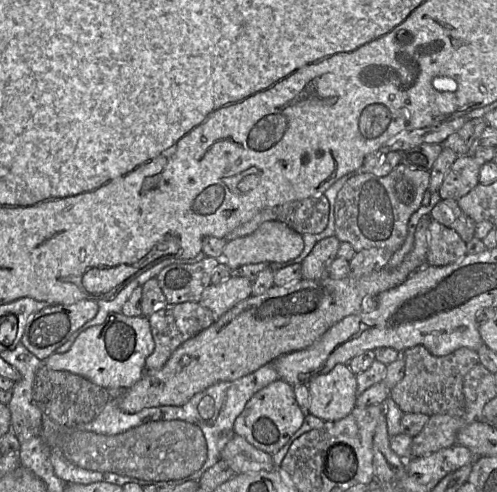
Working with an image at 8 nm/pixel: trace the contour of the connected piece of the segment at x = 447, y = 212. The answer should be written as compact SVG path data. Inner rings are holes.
M441 199L429 215L431 219L456 231L466 243L475 237L476 222L461 210L455 199Z

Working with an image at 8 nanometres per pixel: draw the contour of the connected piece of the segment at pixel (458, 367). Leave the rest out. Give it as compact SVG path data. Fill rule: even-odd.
M417 345L401 352L401 355L405 360L404 377L391 389L390 398L404 413L464 415L463 382L466 374L480 363L476 351L462 347L446 356L435 356L424 346Z

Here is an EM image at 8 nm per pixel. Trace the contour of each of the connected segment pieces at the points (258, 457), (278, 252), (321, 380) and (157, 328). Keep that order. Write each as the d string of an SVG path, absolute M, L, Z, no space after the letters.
M236 434L224 446L220 456L236 474L276 469L271 454L257 449L245 438Z
M266 221L253 233L226 242L222 261L231 270L259 262L287 262L304 248L302 235L281 221Z
M337 364L327 374L316 376L308 387L309 415L325 422L340 420L356 407L357 378L348 364Z
M183 302L166 304L151 314L148 320L154 340L154 350L145 361L145 371L155 371L164 366L180 345L212 325L216 321L216 317L200 302Z

